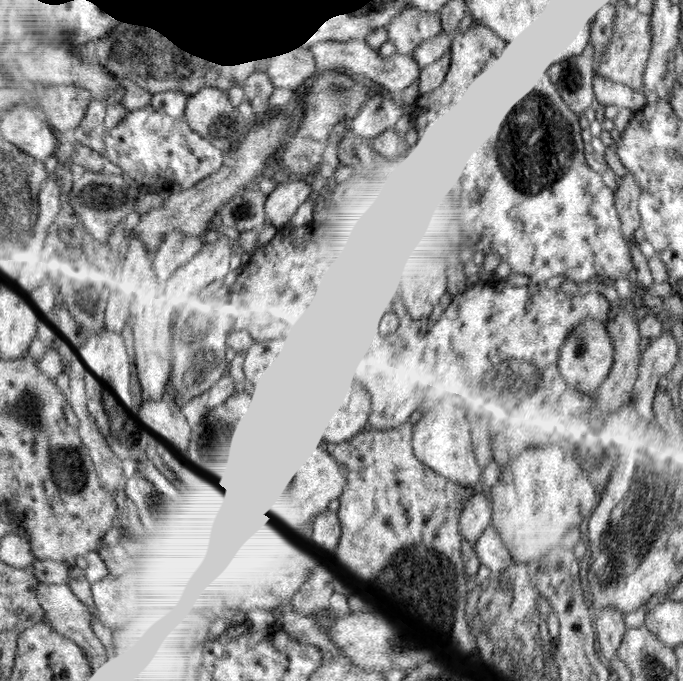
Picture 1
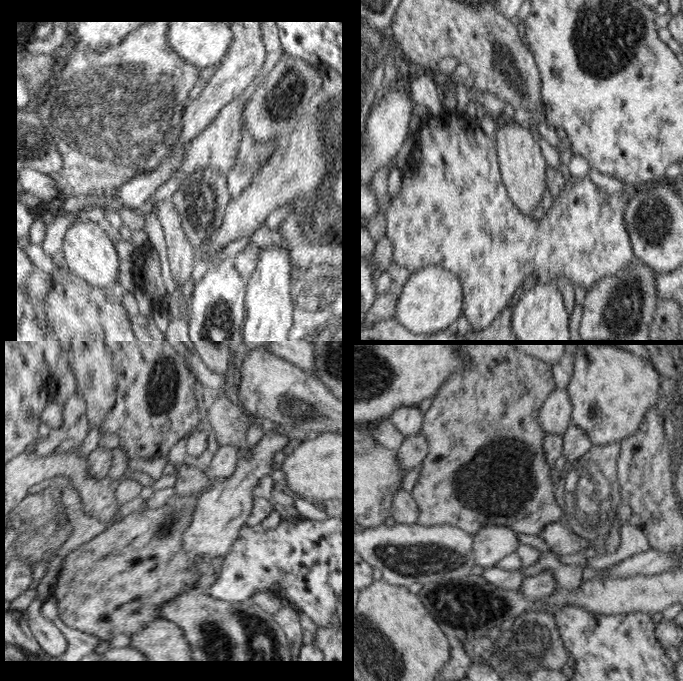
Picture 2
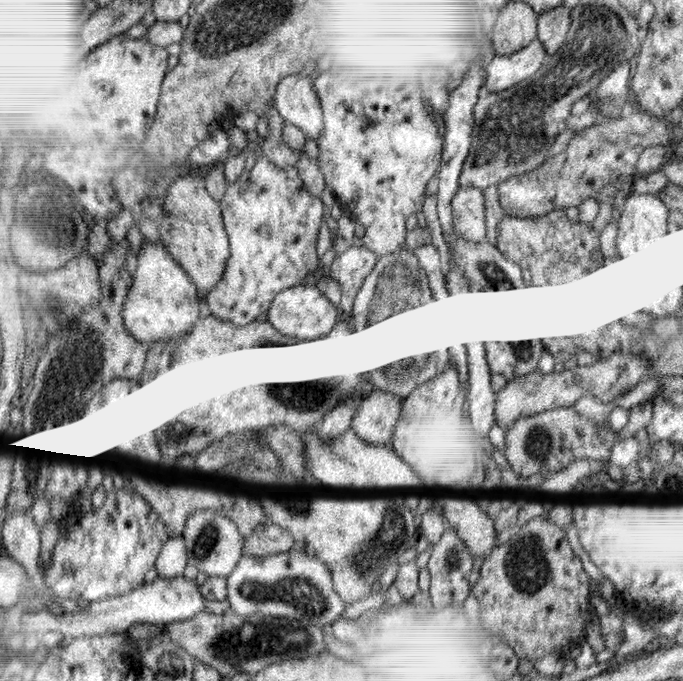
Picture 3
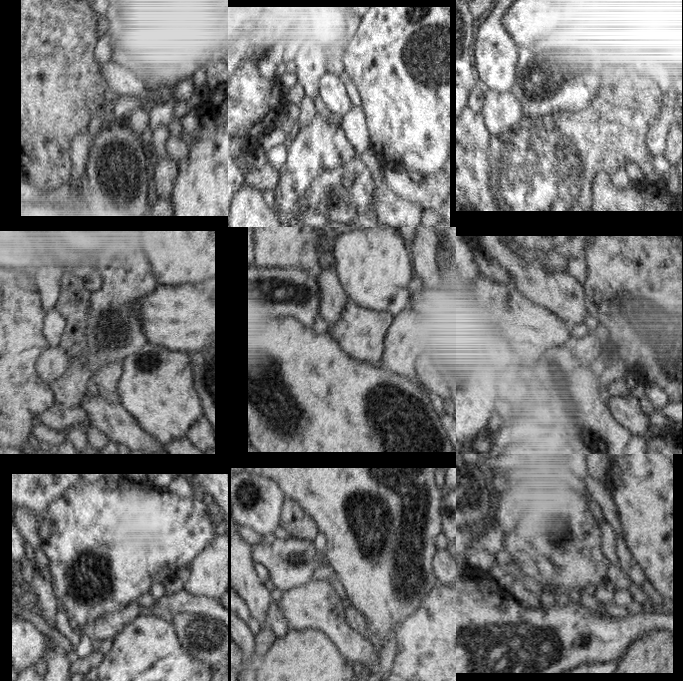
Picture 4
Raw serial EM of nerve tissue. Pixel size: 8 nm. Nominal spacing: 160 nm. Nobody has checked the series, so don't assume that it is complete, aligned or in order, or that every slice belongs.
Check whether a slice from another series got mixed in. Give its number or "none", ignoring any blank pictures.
none

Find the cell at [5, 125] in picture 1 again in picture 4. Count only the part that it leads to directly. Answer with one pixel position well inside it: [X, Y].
[530, 18]

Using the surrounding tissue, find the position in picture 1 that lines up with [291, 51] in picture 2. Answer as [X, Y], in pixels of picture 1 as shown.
[128, 161]

